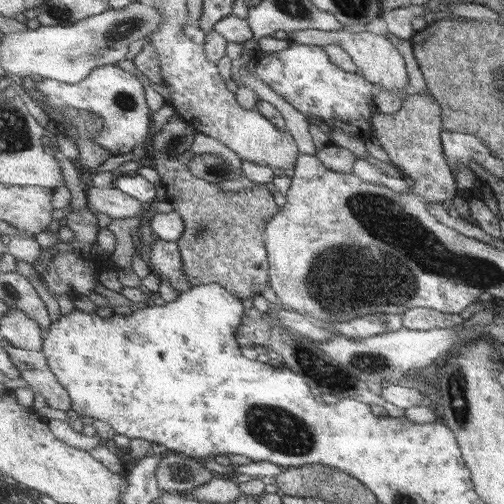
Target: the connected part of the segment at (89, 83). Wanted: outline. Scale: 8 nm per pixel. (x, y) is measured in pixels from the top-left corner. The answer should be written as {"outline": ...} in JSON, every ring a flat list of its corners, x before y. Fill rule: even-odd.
{"outline":[[116,65,99,66,77,85,66,84,58,80,47,78,37,82,38,90,48,100,51,108,85,109,91,113,101,115,105,124,103,130,95,136,95,141,113,154,129,155,135,146,144,146,149,132,151,132,151,110,145,100,145,88,136,76]]}

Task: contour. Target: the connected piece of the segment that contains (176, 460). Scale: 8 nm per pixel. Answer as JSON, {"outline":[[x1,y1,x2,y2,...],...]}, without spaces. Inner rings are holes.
{"outline":[[170,452,162,459,156,476,162,491,187,495,218,475,206,468,204,461]]}

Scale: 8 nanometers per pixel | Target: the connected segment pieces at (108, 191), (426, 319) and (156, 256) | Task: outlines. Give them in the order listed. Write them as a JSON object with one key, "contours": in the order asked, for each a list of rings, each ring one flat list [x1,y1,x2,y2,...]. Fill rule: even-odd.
{"contours":[[[116,186,110,188,92,187,88,189,88,202,96,212,107,214,112,219,131,218,143,212,143,203,125,194]],[[412,308,402,314,403,324,411,330,433,330,434,328,459,327,465,319,459,314,447,314,433,308]],[[154,239,152,244,150,269,161,278,167,278,169,284,180,293,193,288,193,283,183,273,183,259,178,242]]]}

